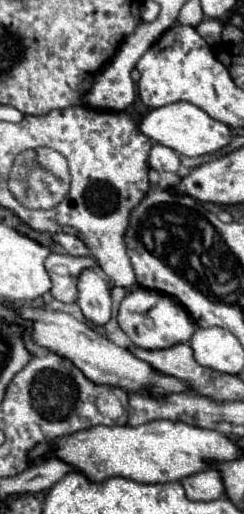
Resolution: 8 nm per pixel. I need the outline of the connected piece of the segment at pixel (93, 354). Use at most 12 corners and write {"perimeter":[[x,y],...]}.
{"perimeter":[[21,308],[33,340],[95,384],[165,396],[187,388],[71,314]]}

